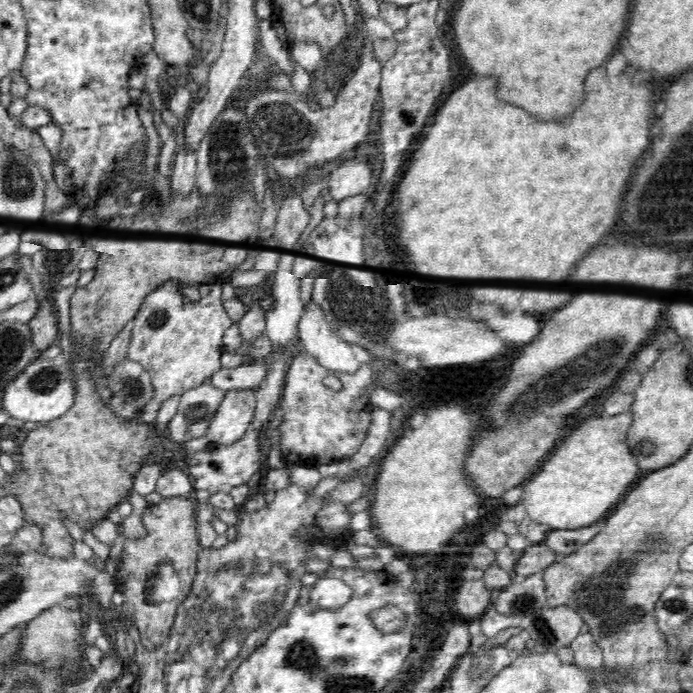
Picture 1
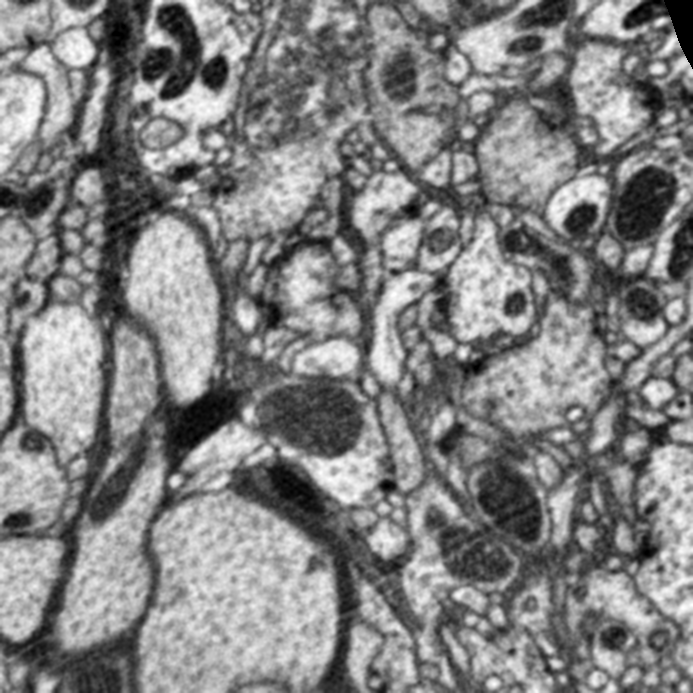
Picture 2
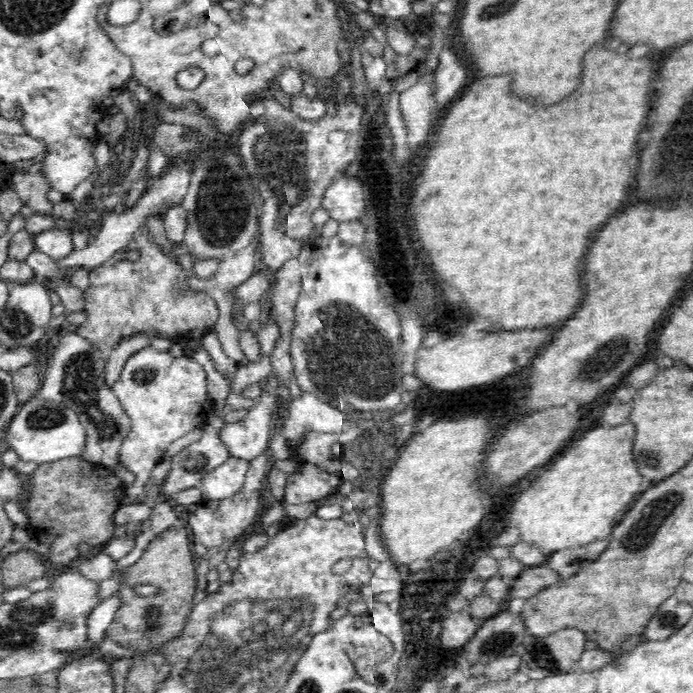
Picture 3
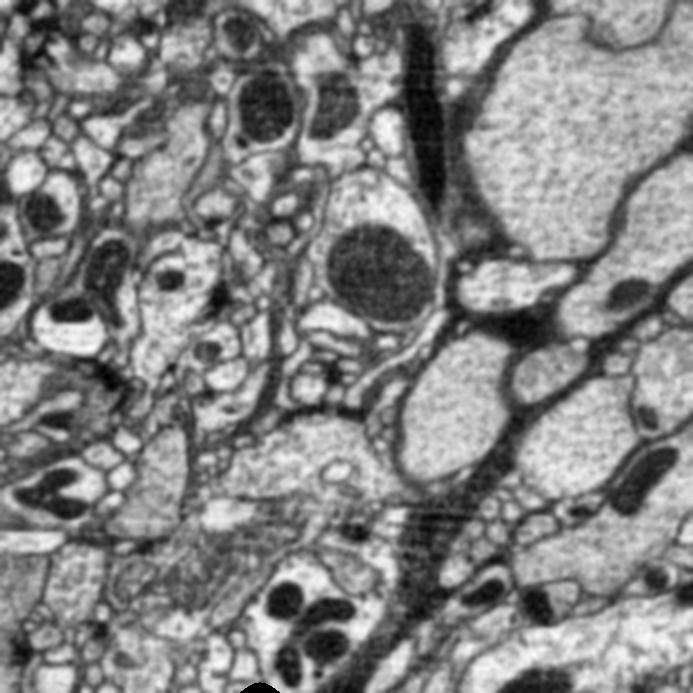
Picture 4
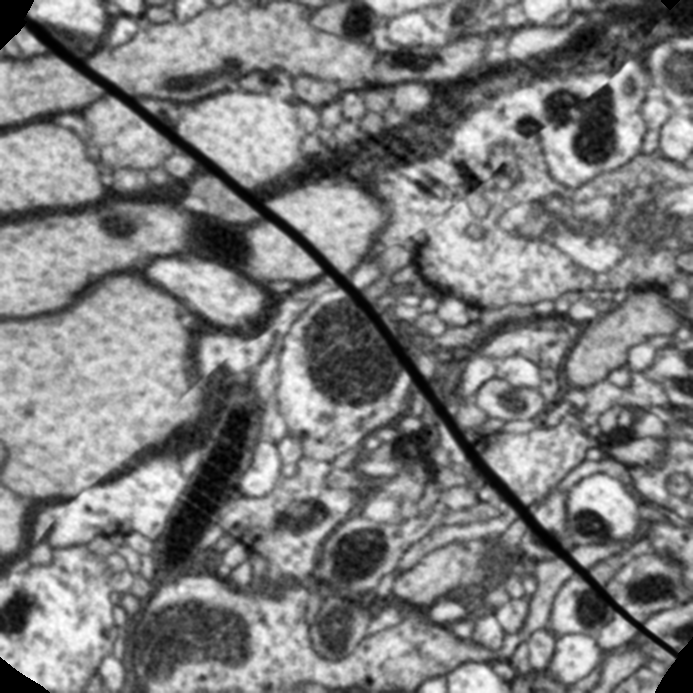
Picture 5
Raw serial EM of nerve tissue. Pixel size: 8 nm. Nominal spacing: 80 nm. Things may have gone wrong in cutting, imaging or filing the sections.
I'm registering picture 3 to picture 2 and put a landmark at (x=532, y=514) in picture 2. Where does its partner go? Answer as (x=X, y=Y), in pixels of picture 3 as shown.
(x=207, y=175)

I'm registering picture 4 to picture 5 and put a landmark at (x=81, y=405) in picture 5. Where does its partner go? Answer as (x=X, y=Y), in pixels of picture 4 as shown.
(x=568, y=118)

